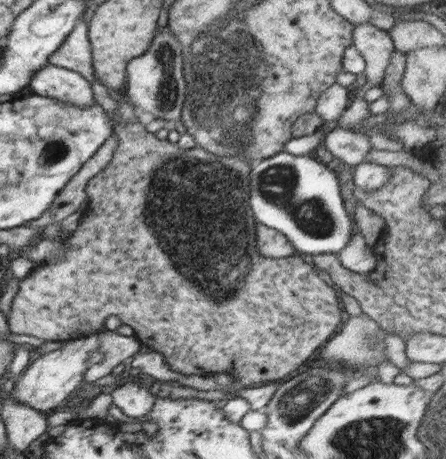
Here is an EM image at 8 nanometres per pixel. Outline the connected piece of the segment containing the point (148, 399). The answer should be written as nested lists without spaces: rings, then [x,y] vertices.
[[[127,382],[117,386],[111,395],[114,405],[125,416],[138,419],[148,417],[156,398],[147,387],[136,382]]]

